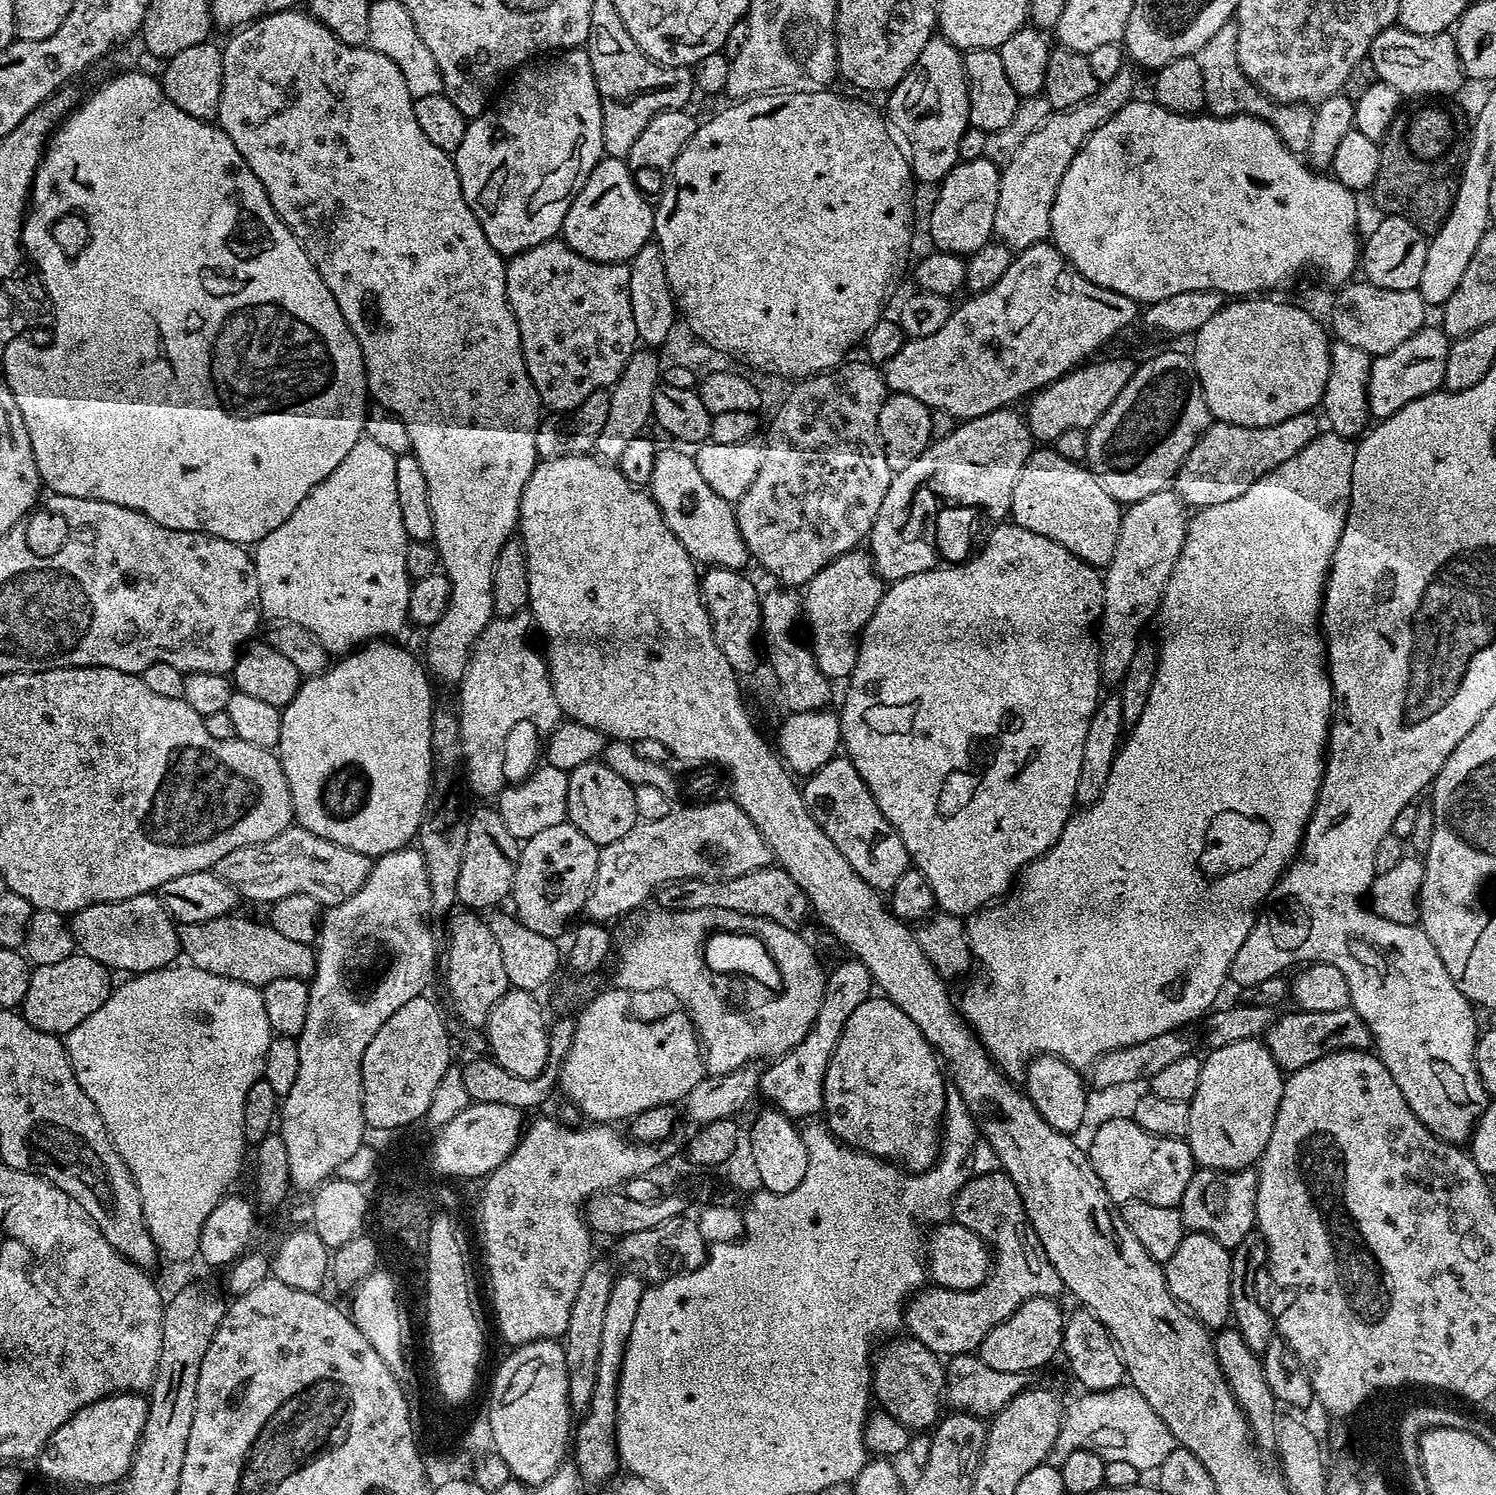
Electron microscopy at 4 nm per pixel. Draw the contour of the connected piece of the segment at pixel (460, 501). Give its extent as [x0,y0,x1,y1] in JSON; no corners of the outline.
[218,8,542,682]

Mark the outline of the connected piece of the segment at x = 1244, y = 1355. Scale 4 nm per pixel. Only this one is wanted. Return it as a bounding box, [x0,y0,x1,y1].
[1215,1326,1278,1450]

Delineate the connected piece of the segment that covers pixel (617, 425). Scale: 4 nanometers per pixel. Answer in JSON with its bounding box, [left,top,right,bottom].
[595,350,662,461]

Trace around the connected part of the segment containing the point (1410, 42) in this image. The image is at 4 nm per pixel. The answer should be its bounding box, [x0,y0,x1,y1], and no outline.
[1370,26,1466,97]

